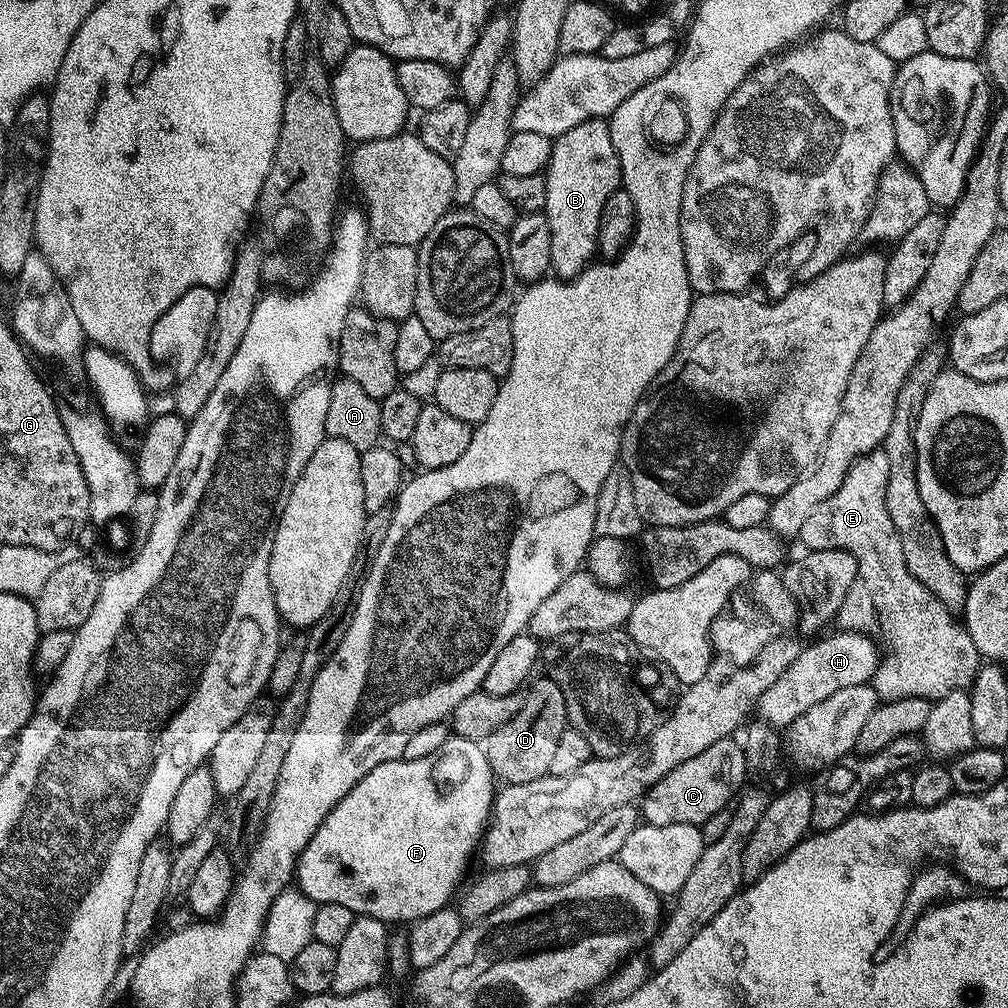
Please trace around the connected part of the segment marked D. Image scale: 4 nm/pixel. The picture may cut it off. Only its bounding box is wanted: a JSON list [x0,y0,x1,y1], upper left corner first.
[482,679,569,786]

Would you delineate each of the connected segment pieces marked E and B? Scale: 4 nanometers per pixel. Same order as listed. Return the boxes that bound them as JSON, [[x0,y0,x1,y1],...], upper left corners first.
[[798,450,982,702],[542,120,622,281]]

